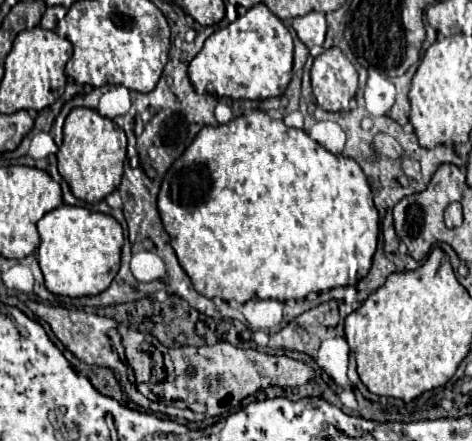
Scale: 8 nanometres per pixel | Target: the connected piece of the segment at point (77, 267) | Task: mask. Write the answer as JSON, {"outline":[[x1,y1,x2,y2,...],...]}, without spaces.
{"outline":[[62,204,38,222,40,248,38,262,46,288,52,294,80,298,104,292,120,268,120,250,124,242,122,226,108,214,92,212,82,206]]}

